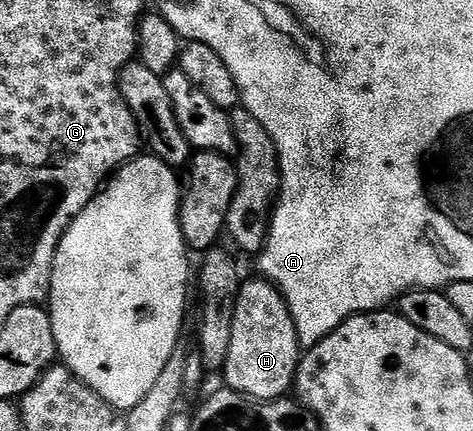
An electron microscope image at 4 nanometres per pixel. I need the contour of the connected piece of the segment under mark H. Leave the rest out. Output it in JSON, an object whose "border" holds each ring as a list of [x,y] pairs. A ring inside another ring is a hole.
{"border":[[[256,280],[240,282],[230,351],[223,368],[224,384],[255,401],[276,401],[284,398],[288,389],[290,392],[294,388],[303,346],[299,343],[291,311],[281,292],[270,281]]]}

